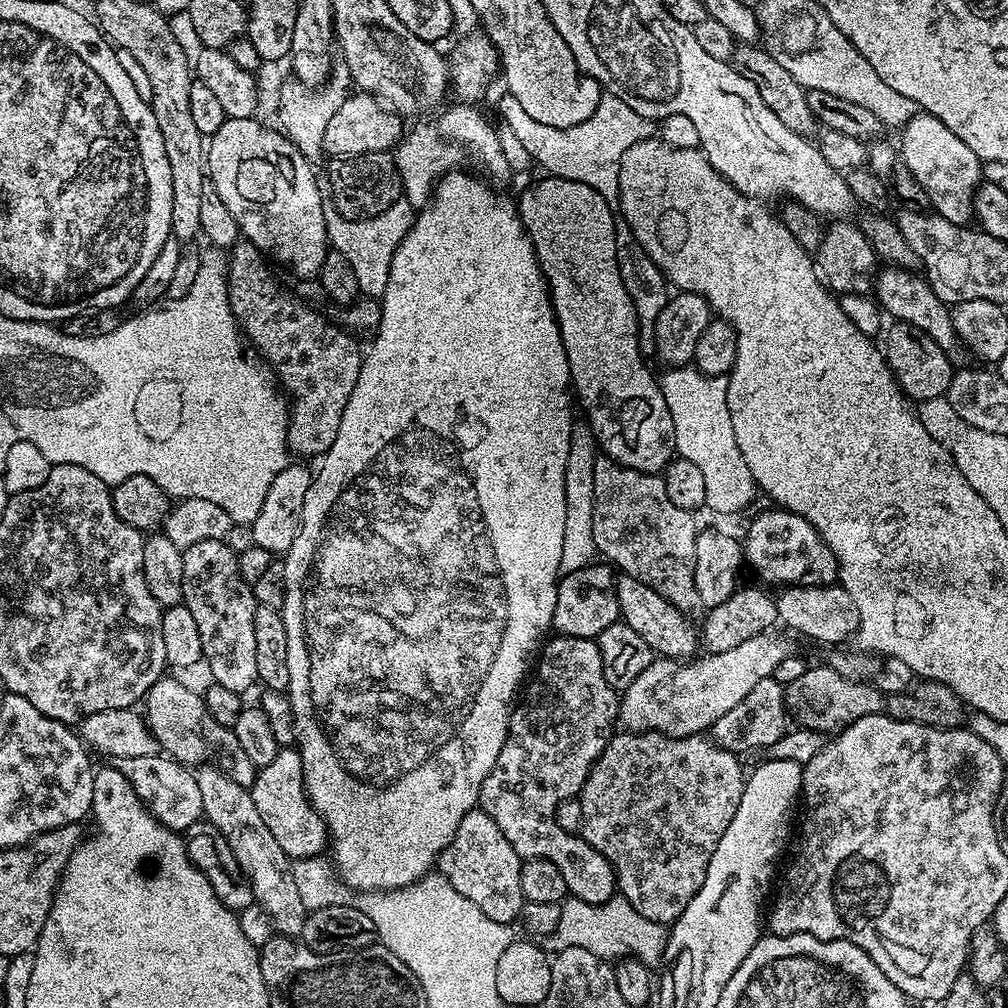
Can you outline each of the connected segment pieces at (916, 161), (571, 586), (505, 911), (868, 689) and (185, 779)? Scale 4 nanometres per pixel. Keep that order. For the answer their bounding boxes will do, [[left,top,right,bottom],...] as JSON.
[[899,110,982,225],[552,562,621,640],[438,810,525,925],[784,666,886,734],[118,754,204,830]]

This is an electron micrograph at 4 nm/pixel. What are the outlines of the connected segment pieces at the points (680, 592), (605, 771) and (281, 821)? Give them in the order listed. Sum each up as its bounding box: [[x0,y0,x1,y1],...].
[[593,454,700,611],[578,731,746,925],[250,746,330,860]]

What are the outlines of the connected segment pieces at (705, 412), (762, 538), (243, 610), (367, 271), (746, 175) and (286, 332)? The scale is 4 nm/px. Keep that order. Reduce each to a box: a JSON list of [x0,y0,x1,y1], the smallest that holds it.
[[659,366,756,514],[742,511,838,586],[182,539,258,694],[316,172,414,299],[678,31,854,218],[226,238,362,458]]

